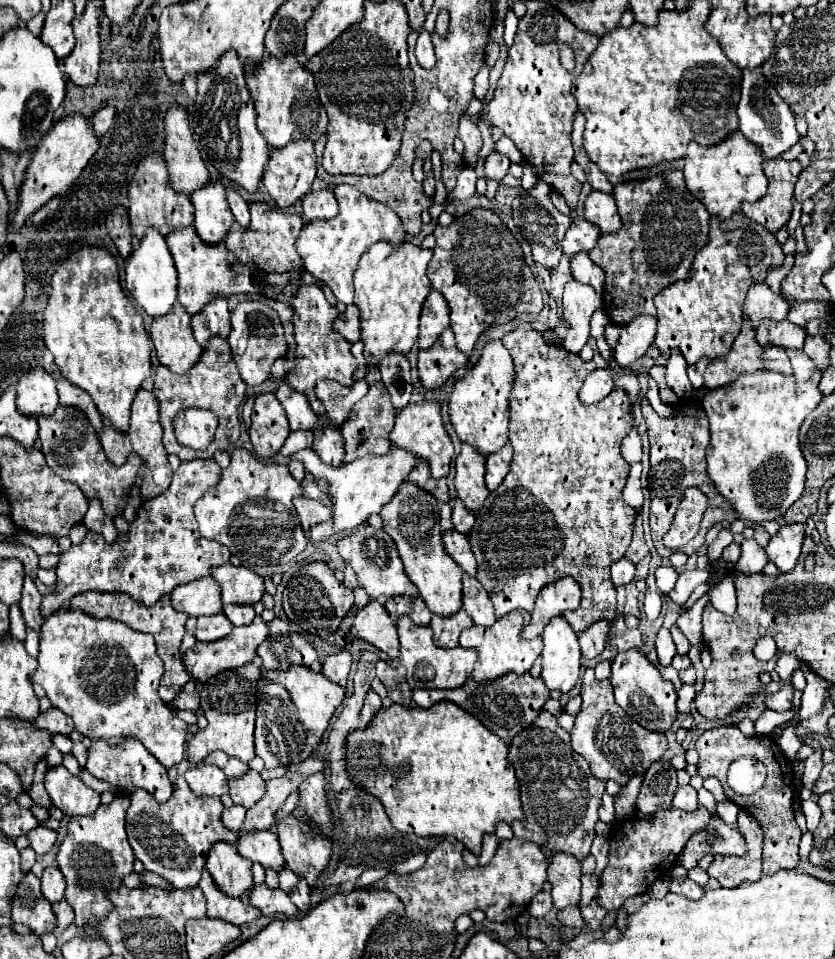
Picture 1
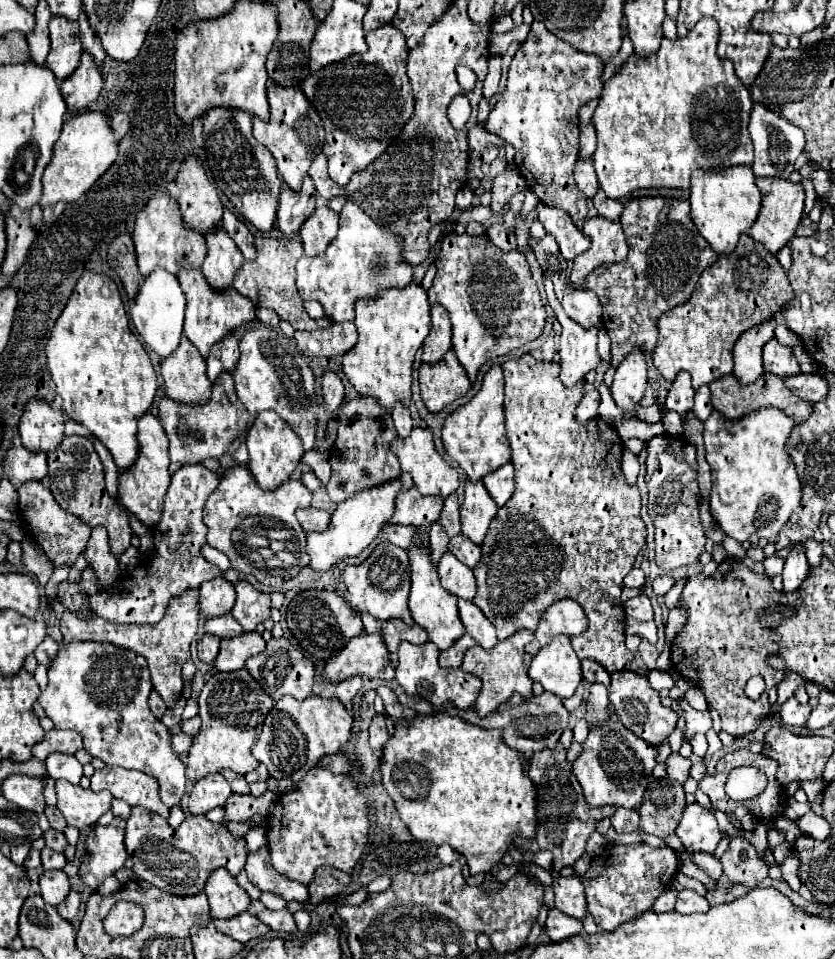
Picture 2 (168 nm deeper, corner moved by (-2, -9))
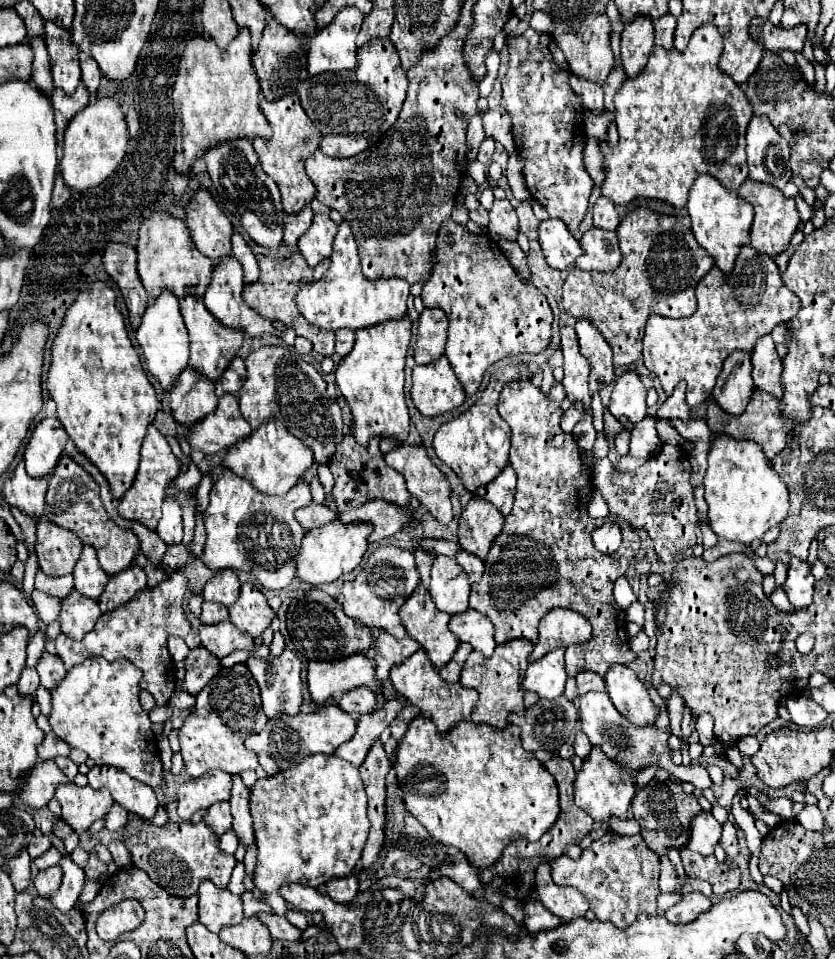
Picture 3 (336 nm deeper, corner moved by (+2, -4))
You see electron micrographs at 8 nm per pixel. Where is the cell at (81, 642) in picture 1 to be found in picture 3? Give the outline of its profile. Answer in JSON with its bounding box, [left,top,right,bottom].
[49,657,165,789]

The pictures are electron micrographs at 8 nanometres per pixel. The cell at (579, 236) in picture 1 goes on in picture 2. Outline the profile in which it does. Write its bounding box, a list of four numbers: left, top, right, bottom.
[537,204,589,260]

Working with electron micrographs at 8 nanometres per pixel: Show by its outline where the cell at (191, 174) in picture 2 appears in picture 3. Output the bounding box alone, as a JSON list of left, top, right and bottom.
[183,189,233,263]

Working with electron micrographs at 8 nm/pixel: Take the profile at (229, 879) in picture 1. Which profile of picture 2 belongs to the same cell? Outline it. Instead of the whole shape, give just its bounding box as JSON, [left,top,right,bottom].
[205,870,251,920]

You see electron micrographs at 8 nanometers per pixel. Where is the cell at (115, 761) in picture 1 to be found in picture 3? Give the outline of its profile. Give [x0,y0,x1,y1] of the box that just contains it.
[87,765,157,819]

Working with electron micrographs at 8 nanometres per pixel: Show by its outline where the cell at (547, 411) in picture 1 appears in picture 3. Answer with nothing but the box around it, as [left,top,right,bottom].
[469,363,639,677]

